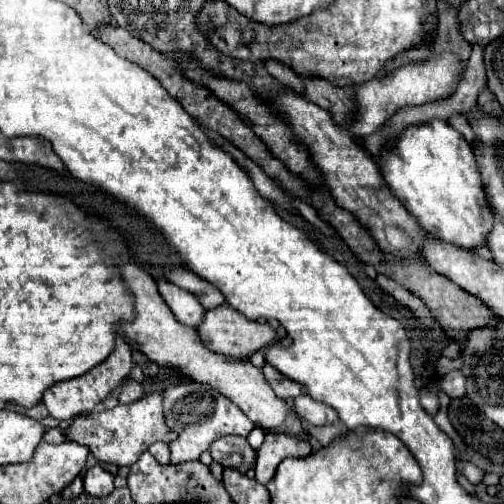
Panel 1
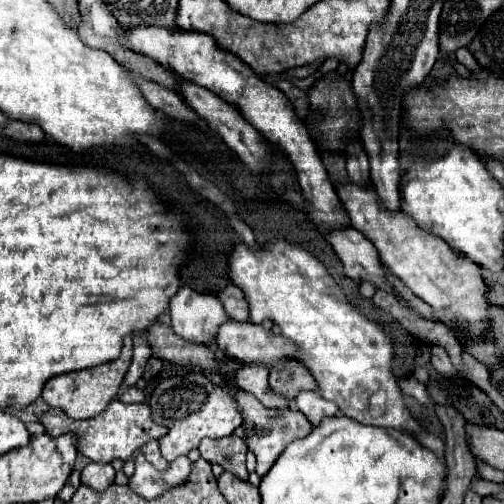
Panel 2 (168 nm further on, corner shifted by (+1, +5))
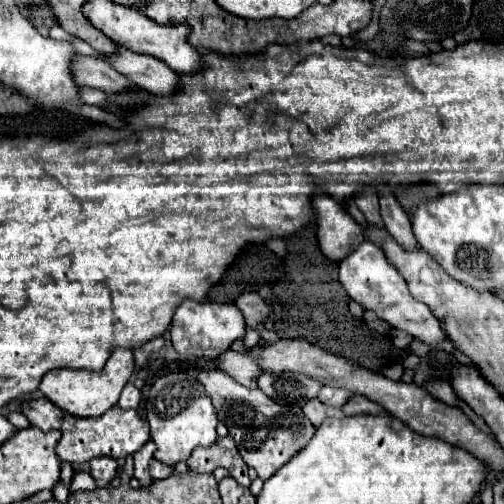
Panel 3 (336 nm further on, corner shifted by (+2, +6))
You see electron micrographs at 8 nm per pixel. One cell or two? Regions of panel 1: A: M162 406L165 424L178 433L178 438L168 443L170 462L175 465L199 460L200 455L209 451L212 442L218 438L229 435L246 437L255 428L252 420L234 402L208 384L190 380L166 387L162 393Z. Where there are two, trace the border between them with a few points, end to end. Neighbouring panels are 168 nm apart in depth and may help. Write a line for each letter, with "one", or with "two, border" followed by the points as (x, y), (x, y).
A: one

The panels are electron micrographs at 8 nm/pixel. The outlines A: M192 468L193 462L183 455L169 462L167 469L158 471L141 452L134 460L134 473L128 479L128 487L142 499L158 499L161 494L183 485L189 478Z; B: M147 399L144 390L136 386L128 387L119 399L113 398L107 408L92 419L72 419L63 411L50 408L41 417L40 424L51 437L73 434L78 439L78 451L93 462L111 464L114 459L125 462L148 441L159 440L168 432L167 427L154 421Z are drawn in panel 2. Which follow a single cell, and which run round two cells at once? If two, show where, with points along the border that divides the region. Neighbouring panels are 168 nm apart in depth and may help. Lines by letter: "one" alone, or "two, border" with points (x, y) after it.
A: one
B: two, border (119, 399), (130, 403), (146, 401)

